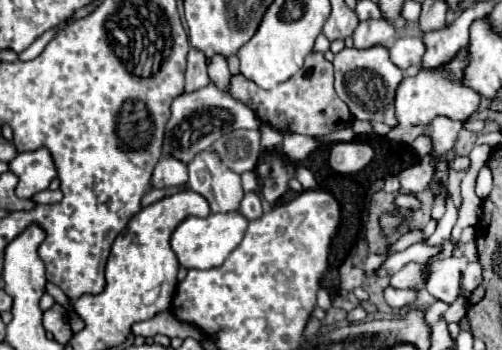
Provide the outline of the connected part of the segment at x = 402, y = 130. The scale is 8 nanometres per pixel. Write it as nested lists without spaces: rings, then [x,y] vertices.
[[[469,47],[461,49],[455,57],[451,57],[445,65],[437,69],[421,69],[415,77],[403,79],[395,95],[397,125],[387,133],[387,137],[401,143],[413,143],[419,135],[429,135],[433,119],[441,115],[465,123],[481,105],[481,95],[463,83],[467,65],[469,65]]]

